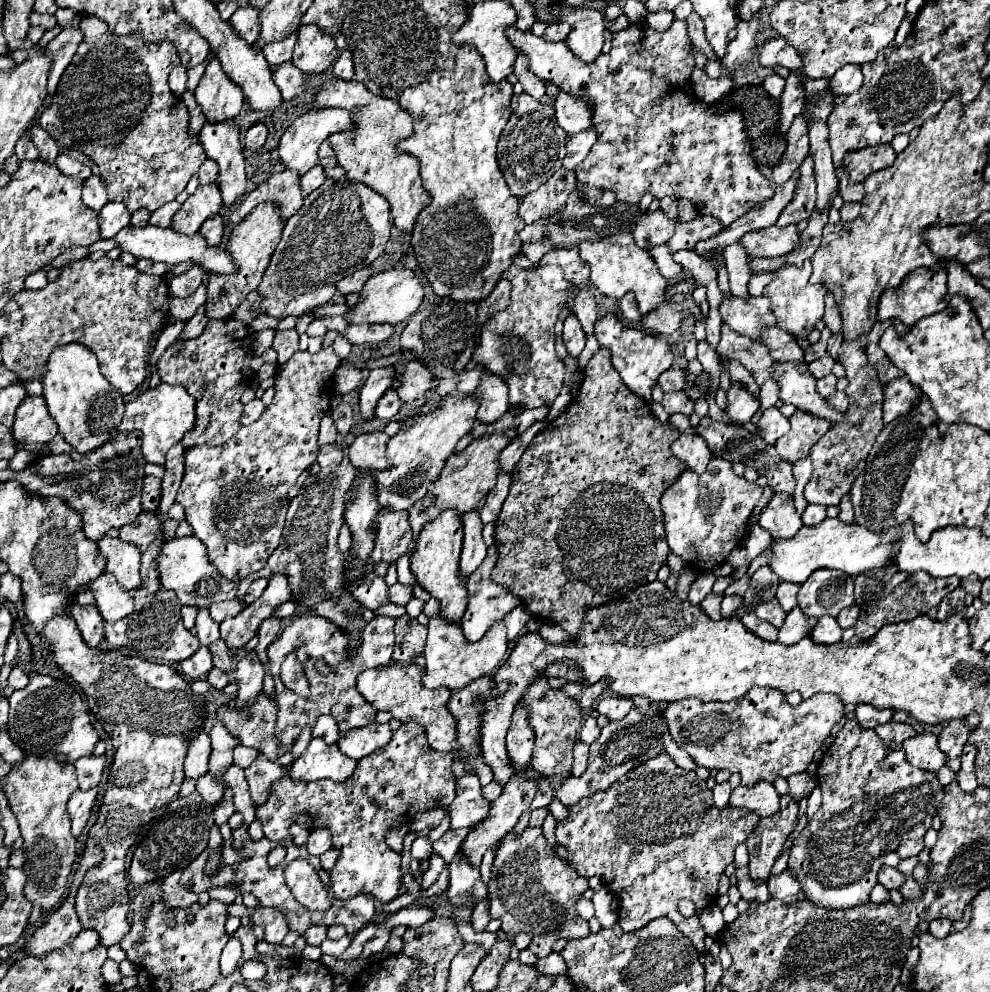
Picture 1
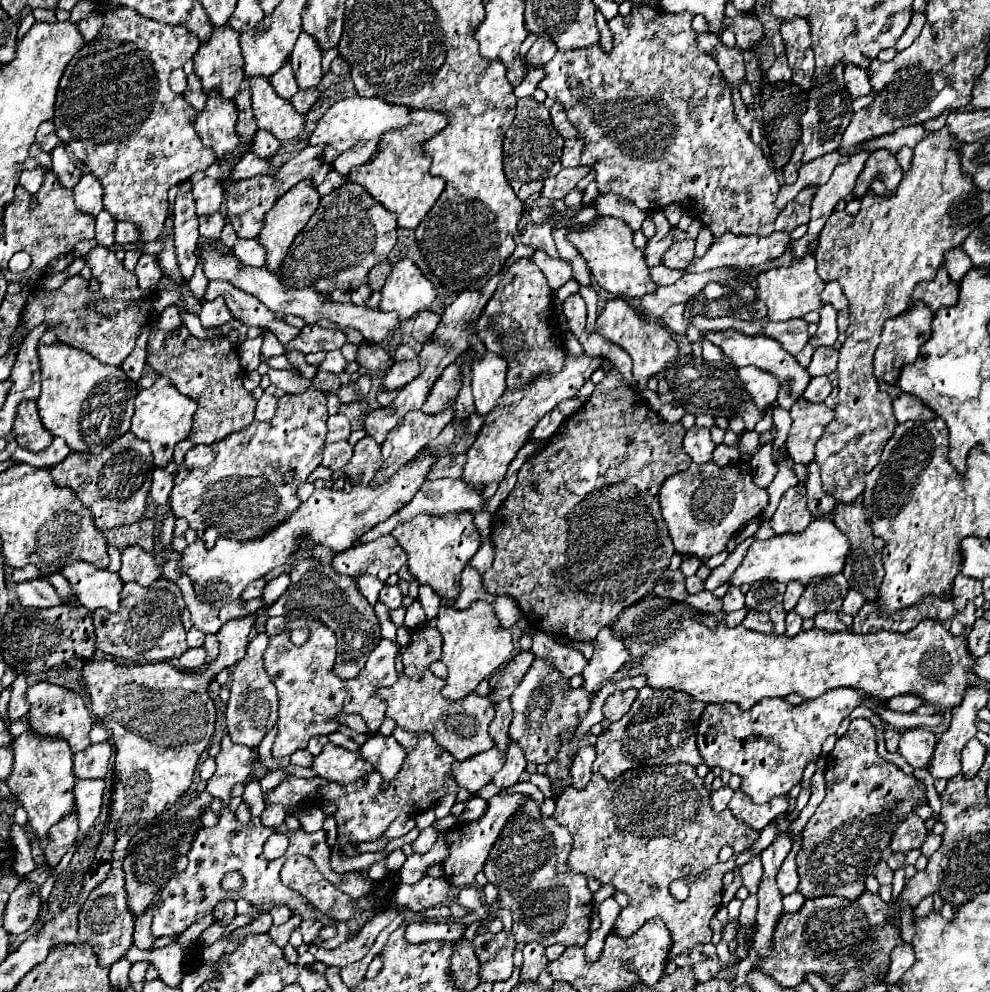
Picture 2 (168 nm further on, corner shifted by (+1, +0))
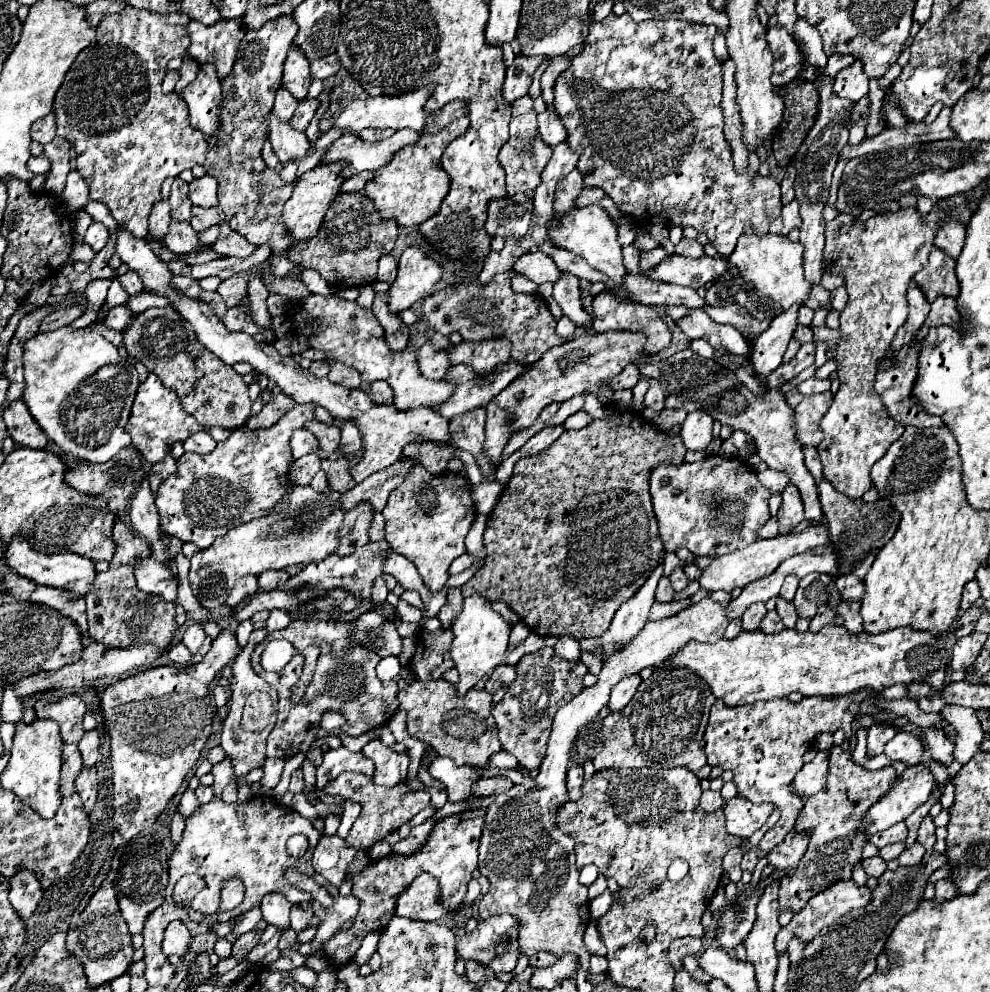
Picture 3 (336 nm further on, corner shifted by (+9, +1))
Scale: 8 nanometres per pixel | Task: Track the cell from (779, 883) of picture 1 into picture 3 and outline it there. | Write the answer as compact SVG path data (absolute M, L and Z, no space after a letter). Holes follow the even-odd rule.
M789 831L785 841L779 843L779 847L773 847L769 851L769 855L767 855L769 865L773 865L783 875L793 875L805 849L807 849L807 833Z

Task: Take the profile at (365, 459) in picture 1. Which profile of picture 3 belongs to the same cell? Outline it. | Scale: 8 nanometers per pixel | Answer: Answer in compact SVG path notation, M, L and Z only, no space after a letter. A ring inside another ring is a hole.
M345 457L337 459L333 465L331 465L329 461L323 461L323 463L321 463L321 469L331 475L329 487L331 487L333 491L345 493L345 491L349 491L349 489L355 487L355 479L351 477L351 463L349 463Z

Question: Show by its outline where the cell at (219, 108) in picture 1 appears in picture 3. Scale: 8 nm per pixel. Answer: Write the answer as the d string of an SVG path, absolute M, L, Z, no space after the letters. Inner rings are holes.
M219 19L213 25L203 25L199 21L191 21L187 33L191 37L191 45L187 53L199 63L213 63L217 67L217 77L225 79L233 63L237 59L239 43L245 35L247 27L243 19Z

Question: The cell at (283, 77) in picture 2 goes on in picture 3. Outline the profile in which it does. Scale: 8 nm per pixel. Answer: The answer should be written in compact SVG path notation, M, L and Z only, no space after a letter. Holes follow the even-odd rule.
M279 87L277 93L275 93L275 105L273 105L273 111L283 119L283 121L289 121L295 107L297 107L297 99L285 89L285 87Z

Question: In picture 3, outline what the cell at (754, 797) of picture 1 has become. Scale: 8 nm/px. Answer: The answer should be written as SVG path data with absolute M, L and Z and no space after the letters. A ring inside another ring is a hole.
M733 797L725 801L725 819L727 819L727 831L737 837L751 837L771 815L775 805L771 803L751 803L743 797Z

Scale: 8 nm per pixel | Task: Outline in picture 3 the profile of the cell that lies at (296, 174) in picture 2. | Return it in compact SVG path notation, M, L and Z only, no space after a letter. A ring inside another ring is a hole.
M401 129L395 131L395 135L391 135L389 139L369 145L355 135L343 135L327 147L321 163L345 161L347 165L343 169L343 177L351 177L357 171L375 171L383 167L383 163L389 163L391 155L399 151L403 145L415 143L417 137L419 137L417 131Z

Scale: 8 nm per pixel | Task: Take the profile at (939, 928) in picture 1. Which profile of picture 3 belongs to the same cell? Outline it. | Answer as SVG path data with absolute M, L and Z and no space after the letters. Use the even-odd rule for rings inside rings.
M937 881L935 883L935 899L947 901L955 895L955 887L951 887L951 881Z

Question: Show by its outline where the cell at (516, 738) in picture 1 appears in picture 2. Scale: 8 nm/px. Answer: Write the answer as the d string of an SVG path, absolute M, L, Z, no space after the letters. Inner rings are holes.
M511 742L509 750L507 750L507 762L505 766L491 778L491 782L497 788L509 788L513 784L519 782L519 776L525 772L525 756L519 748L519 744Z

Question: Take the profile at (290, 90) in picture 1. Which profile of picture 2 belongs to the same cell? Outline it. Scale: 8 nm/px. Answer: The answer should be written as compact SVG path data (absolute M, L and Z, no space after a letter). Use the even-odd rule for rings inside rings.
M311 88L311 90L299 90L293 98L291 98L291 104L295 106L295 110L299 112L299 114L307 114L309 112L309 108L317 102L317 98L319 98L319 90L317 88Z

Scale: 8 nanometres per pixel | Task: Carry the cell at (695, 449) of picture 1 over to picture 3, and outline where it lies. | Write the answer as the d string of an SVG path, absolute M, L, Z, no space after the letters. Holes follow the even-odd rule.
M703 411L689 413L681 427L681 437L683 437L685 447L689 451L705 451L713 439L711 429L713 429L711 415L707 415Z

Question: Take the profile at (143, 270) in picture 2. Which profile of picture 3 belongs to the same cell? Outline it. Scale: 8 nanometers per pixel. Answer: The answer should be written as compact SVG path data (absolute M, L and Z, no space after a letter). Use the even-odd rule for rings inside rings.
M127 271L125 275L119 277L119 281L121 281L123 289L125 289L129 295L143 291L143 281L139 279L139 275L135 275L135 271Z

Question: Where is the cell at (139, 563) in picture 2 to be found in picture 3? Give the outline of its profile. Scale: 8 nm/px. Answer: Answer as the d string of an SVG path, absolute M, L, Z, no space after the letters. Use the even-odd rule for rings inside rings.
M139 557L133 565L133 573L135 573L137 587L141 591L159 593L167 601L175 601L175 597L177 597L177 579L175 579L175 573L169 567L165 567L157 559L151 559L151 557L141 559Z

